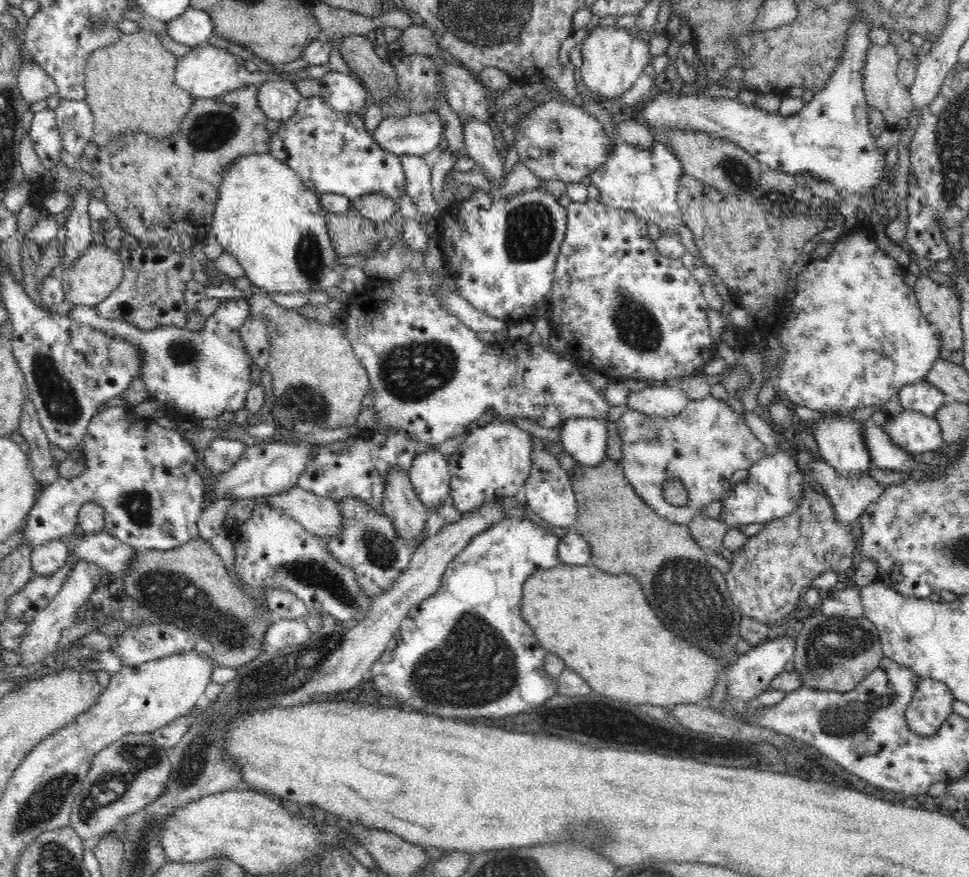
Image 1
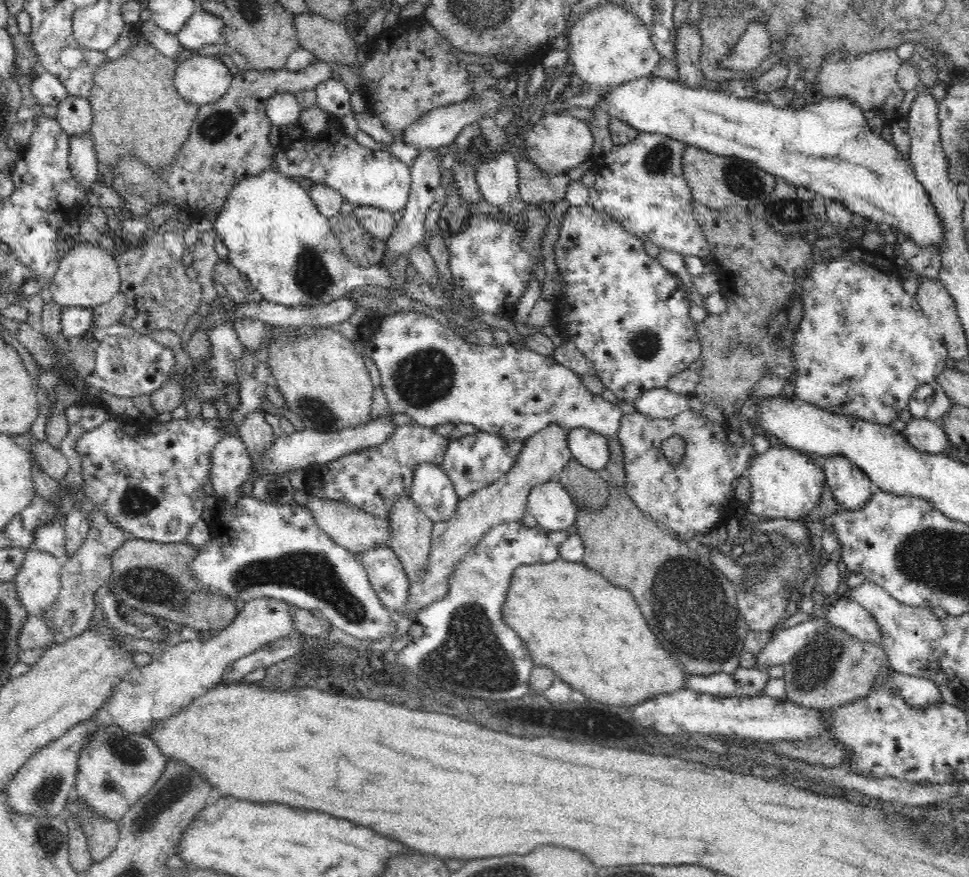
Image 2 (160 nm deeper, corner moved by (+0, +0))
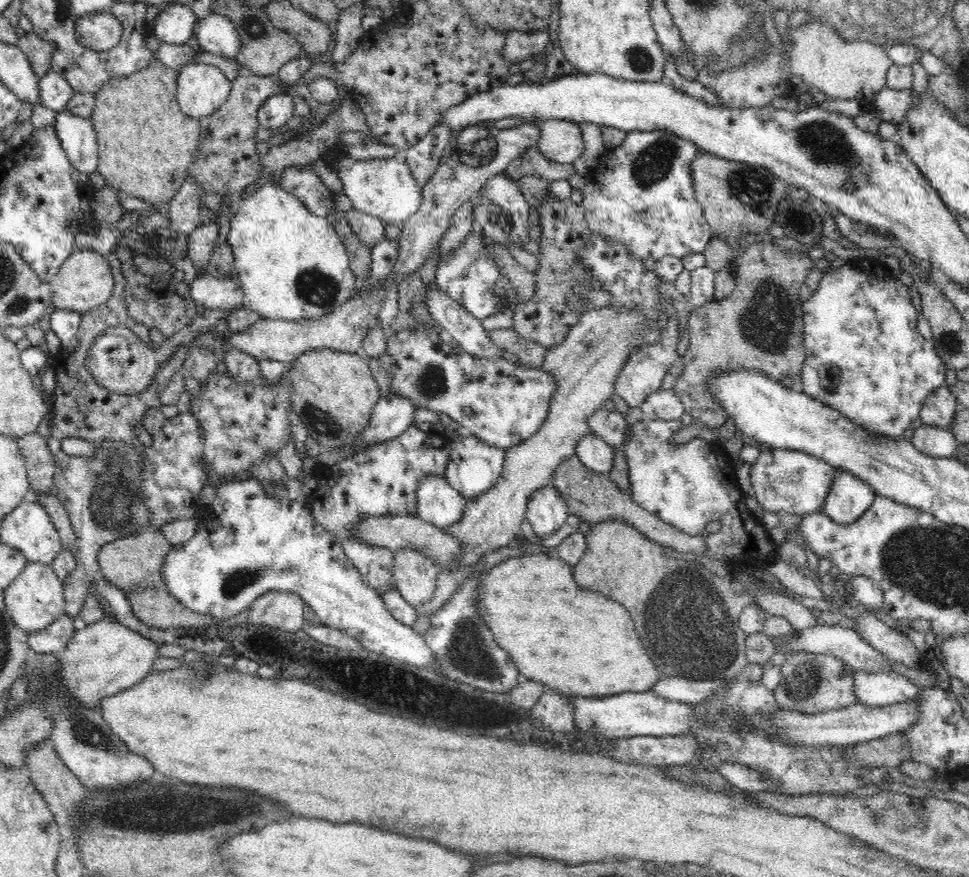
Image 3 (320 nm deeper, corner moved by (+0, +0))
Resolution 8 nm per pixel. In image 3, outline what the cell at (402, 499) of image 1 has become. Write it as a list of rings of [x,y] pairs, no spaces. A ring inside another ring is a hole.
[[[403,549],[393,554],[393,584],[400,597],[415,609],[430,602],[437,588],[437,576],[441,567],[428,555],[412,549]]]

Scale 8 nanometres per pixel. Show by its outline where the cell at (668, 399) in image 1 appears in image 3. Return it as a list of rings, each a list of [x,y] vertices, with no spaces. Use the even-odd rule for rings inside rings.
[[[672,389],[660,390],[648,395],[641,404],[643,418],[648,420],[678,420],[684,414],[682,401]]]

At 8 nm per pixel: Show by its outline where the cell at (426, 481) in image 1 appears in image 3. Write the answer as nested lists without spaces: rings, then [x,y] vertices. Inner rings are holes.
[[[428,474],[416,490],[417,516],[440,529],[462,519],[465,498],[441,476]]]

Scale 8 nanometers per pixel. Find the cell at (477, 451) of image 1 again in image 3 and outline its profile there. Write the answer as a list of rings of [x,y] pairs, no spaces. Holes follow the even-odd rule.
[[[465,433],[450,439],[450,460],[446,466],[445,479],[465,499],[476,499],[484,494],[500,478],[505,461],[505,449],[486,444],[481,438]]]

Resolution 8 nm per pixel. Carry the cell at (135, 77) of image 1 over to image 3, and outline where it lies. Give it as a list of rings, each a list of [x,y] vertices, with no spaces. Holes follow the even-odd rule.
[[[151,32],[146,44],[155,58],[151,64],[139,72],[117,77],[96,93],[96,103],[91,122],[97,134],[99,161],[97,172],[106,180],[105,183],[116,191],[125,192],[146,203],[160,205],[169,203],[184,184],[188,168],[194,162],[194,154],[201,140],[202,121],[192,119],[180,111],[177,100],[177,70],[164,66],[158,59],[157,52],[161,41]]]

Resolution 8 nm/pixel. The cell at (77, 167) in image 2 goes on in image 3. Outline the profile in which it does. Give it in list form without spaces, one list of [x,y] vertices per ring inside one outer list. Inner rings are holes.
[[[65,109],[56,114],[53,127],[74,168],[86,175],[96,173],[99,146],[91,118],[73,116]]]

